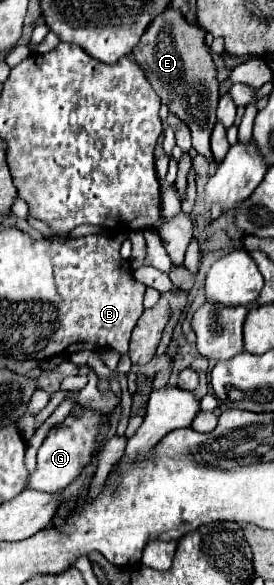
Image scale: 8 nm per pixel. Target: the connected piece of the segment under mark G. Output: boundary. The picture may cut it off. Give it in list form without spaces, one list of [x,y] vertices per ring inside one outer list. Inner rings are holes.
[[[83,409],[83,415],[79,419],[69,415],[63,423],[53,427],[49,431],[49,435],[45,437],[43,445],[39,447],[37,469],[29,475],[25,487],[35,489],[35,491],[57,491],[61,487],[67,487],[73,479],[77,479],[81,475],[81,471],[85,469],[85,465],[91,463],[91,459],[97,451],[95,449],[95,435],[97,435],[99,419],[101,419],[99,413],[95,413],[91,409]]]

